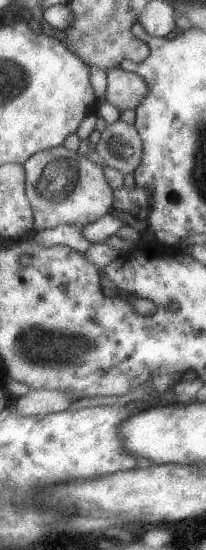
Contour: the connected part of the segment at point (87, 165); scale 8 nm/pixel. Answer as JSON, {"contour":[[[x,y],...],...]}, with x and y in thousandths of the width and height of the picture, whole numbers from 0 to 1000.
{"contour":[[[306,264],[180,275],[112,295],[117,353],[165,398],[165,416],[223,418],[306,407],[432,409],[519,389],[544,345],[490,302],[383,278],[335,280]]]}

